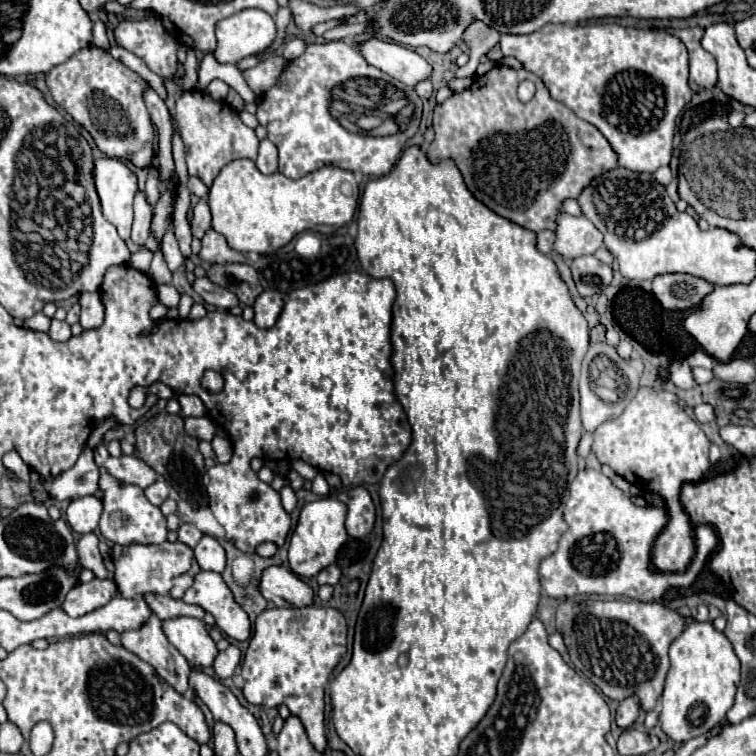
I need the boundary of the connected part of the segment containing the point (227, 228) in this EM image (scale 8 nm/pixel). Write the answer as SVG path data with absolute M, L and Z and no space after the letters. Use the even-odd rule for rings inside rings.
M235 159L221 169L209 189L209 207L213 215L213 229L227 239L227 245L239 253L261 253L271 255L273 251L285 247L295 235L301 231L317 231L317 233L333 233L345 223L349 223L355 215L359 203L359 185L351 171L327 165L317 169L301 179L289 179L281 173L263 175L251 159Z

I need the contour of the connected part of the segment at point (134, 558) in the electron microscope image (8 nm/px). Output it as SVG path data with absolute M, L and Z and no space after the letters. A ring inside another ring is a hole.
M163 541L159 545L141 545L141 543L113 545L111 555L115 563L113 575L115 575L117 589L123 597L131 597L131 599L143 599L147 593L169 595L173 587L173 579L187 573L193 561L193 549L183 545L181 541L175 543Z

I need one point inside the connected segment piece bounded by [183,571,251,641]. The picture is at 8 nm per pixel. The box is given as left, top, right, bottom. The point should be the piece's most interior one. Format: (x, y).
(209, 591)

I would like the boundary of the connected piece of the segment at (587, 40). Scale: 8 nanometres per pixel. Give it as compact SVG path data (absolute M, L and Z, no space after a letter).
M547 23L529 35L501 35L501 51L505 57L519 59L527 71L541 77L555 101L561 101L577 117L595 125L611 143L621 167L637 173L655 173L661 165L669 165L675 121L693 95L687 85L687 51L679 39L665 31L635 29L617 23L593 27Z

